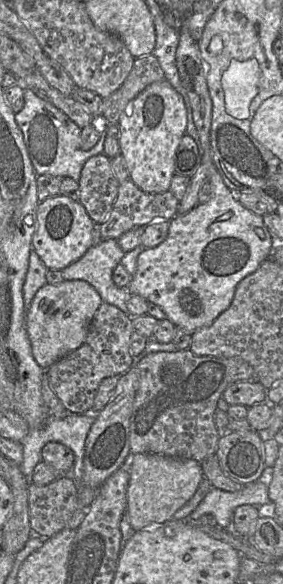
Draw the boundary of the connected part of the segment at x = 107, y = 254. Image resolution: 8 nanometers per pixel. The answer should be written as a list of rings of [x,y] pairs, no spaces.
[[[103,239],[92,245],[77,261],[62,269],[64,280],[84,280],[99,293],[101,300],[131,316],[127,309],[129,293],[118,287],[112,279],[114,268],[120,263],[125,252],[116,239]]]

